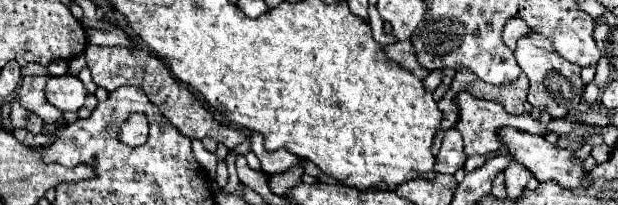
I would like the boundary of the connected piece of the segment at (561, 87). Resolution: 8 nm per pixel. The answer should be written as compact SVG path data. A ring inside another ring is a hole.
M530 33L530 35L520 37L516 43L516 49L514 49L514 57L516 57L522 73L532 83L532 89L528 93L528 103L532 107L536 107L538 111L546 111L552 119L566 117L570 111L578 109L582 95L584 95L580 67L566 61L564 57L560 57L560 53L554 51L552 43L546 37L538 35L538 33Z

